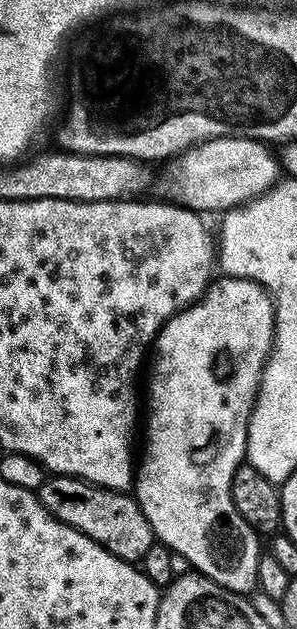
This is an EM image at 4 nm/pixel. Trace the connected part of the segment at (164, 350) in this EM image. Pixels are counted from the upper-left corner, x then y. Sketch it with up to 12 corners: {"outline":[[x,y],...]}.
{"outline":[[223,276],[157,335],[195,434],[137,470],[152,535],[235,594],[259,584],[231,485],[276,307]]}

